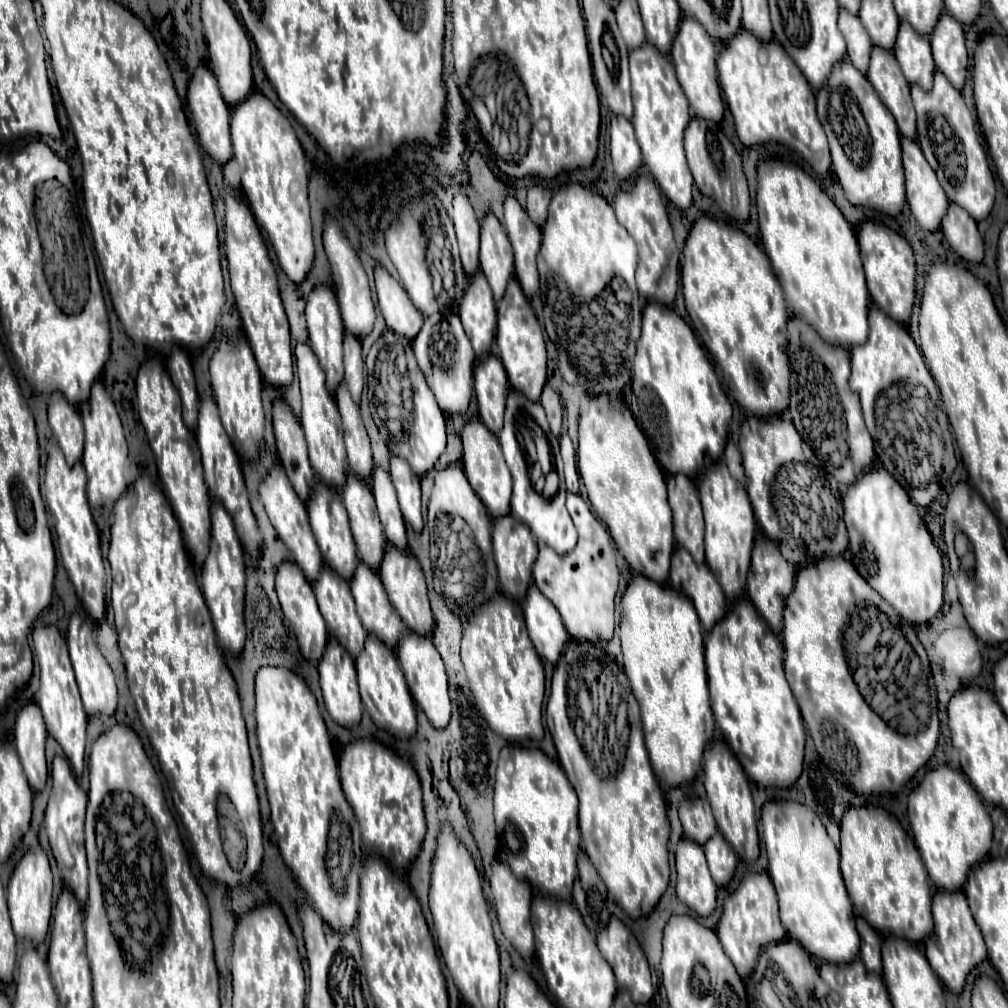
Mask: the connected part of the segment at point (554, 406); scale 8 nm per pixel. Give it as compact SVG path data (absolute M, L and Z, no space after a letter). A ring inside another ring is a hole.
M550 385L544 387L542 391L542 397L540 397L540 403L548 415L548 423L550 423L550 431L560 437L560 431L562 431L562 403L560 403L560 397L552 391Z

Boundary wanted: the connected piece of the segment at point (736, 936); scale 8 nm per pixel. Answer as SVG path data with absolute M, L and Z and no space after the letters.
M748 873L740 881L738 889L726 897L716 935L740 977L748 977L754 971L760 951L766 945L780 943L786 937L786 931L782 929L778 917L778 899L774 893L774 885L770 885L770 877L766 873Z

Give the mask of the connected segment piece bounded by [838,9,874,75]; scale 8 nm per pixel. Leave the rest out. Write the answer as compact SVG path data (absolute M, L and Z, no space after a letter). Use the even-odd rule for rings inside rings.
M846 9L840 11L838 29L842 31L842 35L846 39L850 63L864 75L866 69L868 69L872 47L874 47L872 41L870 41L870 37L866 37L866 31L862 29L862 23L858 21L858 17L846 13Z

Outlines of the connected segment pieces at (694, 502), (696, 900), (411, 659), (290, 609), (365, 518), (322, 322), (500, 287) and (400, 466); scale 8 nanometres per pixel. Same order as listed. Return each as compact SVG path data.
M666 477L668 485L668 501L672 507L672 523L674 523L674 537L678 545L690 551L696 565L704 565L704 519L698 501L698 491L694 481L686 481L686 477Z
M682 839L676 849L676 893L696 915L708 917L716 907L716 885L710 877L704 849Z
M406 633L396 649L400 667L404 671L408 689L416 701L416 705L426 713L428 721L436 729L444 729L450 721L450 699L448 699L448 677L442 665L442 659L438 657L438 651L434 649L434 643L430 637L414 637L414 633Z
M286 561L278 567L276 593L278 593L278 599L280 599L282 613L288 619L290 627L294 629L294 635L296 635L302 657L308 659L308 661L320 661L320 657L324 653L324 647L328 643L326 623L322 621L322 613L318 609L318 603L316 603L316 597L314 597L314 591L310 587L310 583L306 581L306 577L302 577L302 571L294 563Z
M348 473L346 485L342 489L342 501L348 511L360 561L364 561L372 571L378 571L386 551L386 537L382 537L374 495L370 489L366 489L366 485L362 485L362 481L354 481L354 477Z
M316 287L306 303L306 323L308 323L308 343L318 357L320 367L326 375L326 389L334 395L336 387L342 383L342 317L338 317L338 305L334 305L334 289Z
M488 213L480 223L480 271L490 283L494 301L500 301L514 273L514 257L506 231L498 219Z
M392 455L390 457L390 479L398 493L400 511L404 521L416 531L422 531L422 513L420 513L420 479L410 473L410 467L404 459Z

